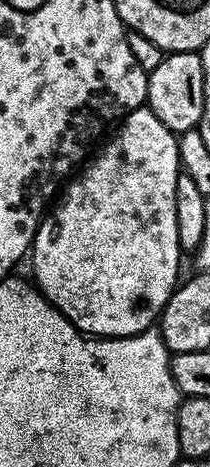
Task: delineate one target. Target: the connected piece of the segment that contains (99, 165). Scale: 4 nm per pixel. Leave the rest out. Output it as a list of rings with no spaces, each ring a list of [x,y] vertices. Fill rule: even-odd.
[[[145,105],[125,116],[116,131],[117,136],[97,156],[92,156],[93,164],[91,159],[64,188],[61,204],[42,218],[31,248],[32,278],[37,290],[69,318],[78,331],[106,339],[138,335],[158,322],[161,310],[178,286],[177,270],[183,258],[175,225],[175,185],[181,171],[178,136]]]

